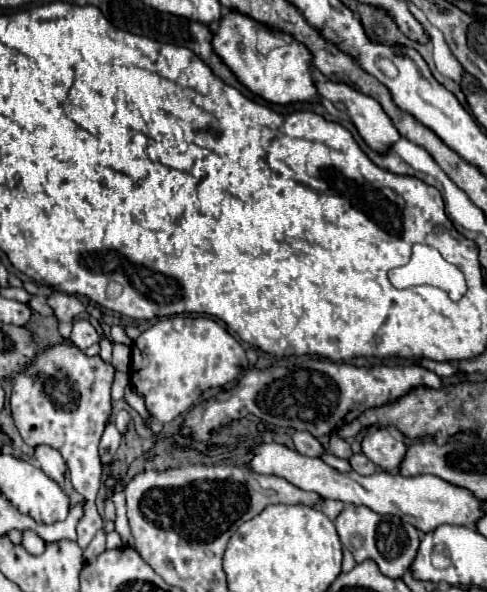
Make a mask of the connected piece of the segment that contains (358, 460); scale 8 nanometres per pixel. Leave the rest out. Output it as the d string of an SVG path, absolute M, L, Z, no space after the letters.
M363 453L361 455L353 455L351 459L349 459L349 463L351 463L351 467L353 467L353 471L357 471L359 475L371 475L371 473L375 473L379 467L375 465L375 463L371 463Z

